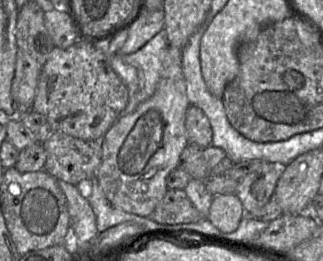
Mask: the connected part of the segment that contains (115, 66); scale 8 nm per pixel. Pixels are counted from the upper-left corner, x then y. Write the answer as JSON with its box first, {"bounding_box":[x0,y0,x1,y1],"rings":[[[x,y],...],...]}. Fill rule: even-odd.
{"bounding_box":[110,29,168,116],"rings":[[[163,29],[137,52],[110,57],[112,69],[128,90],[128,103],[120,116],[132,113],[154,94],[162,76],[162,62],[168,47]]]}

